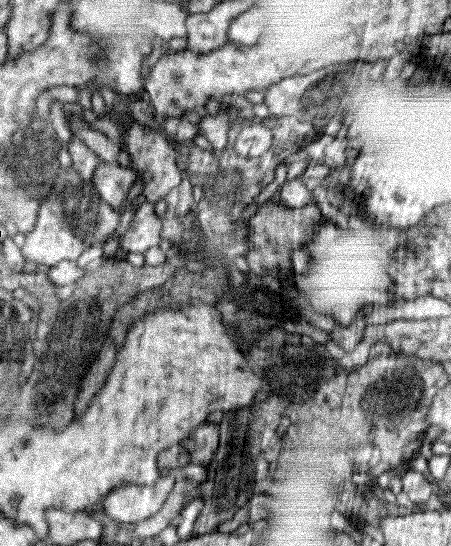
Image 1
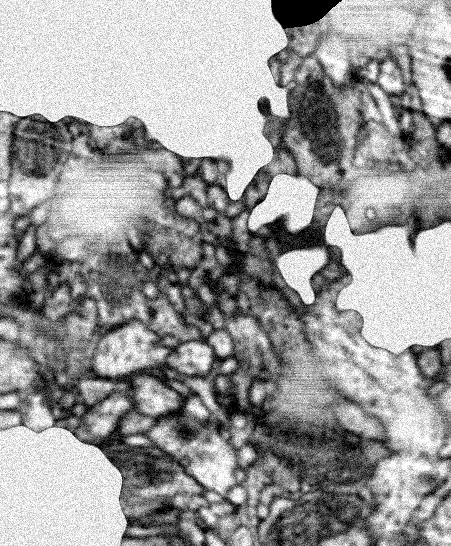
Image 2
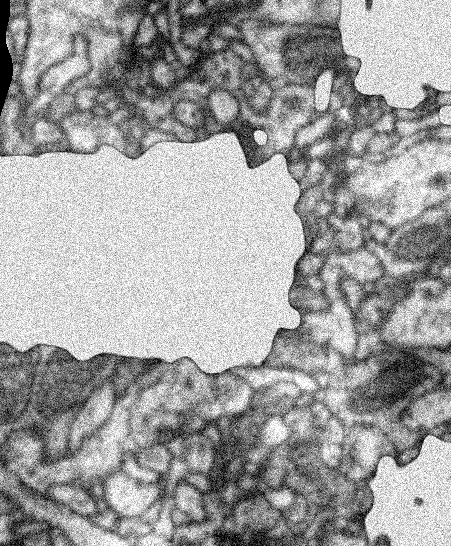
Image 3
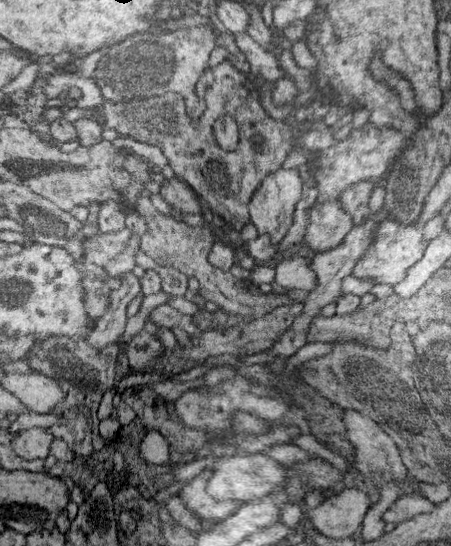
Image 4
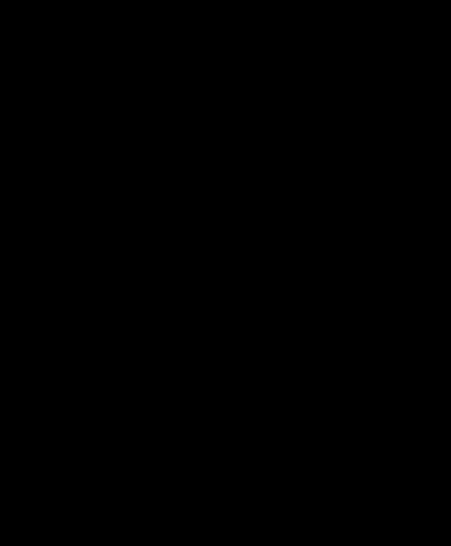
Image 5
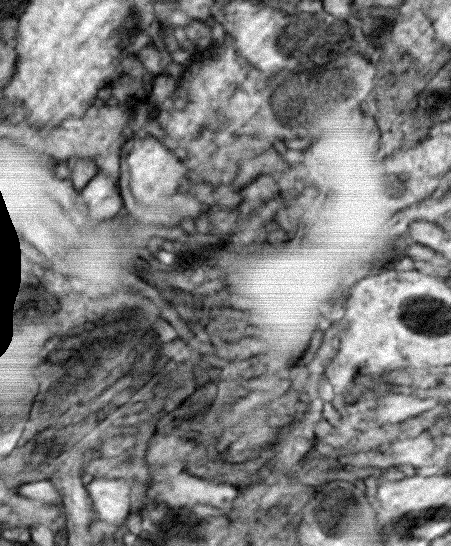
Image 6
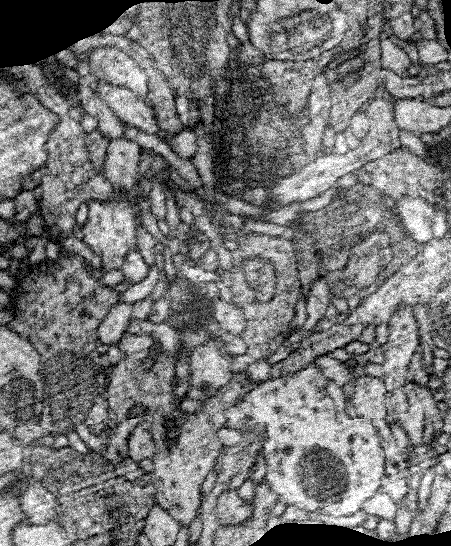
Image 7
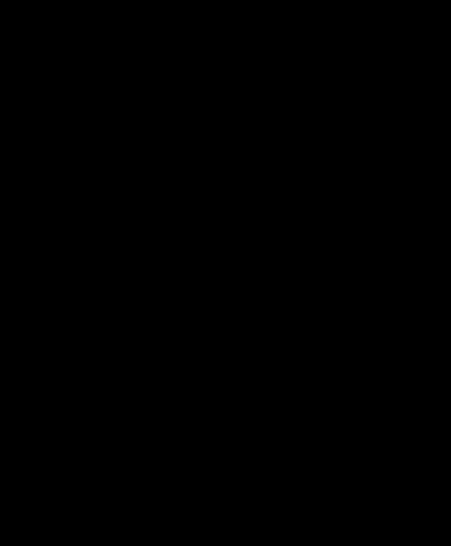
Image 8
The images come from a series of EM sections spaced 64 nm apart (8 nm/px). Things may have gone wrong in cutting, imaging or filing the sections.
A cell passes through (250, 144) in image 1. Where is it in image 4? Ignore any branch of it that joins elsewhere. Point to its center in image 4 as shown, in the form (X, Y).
(137, 67)

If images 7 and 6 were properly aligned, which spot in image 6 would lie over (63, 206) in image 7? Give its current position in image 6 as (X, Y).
(126, 124)

